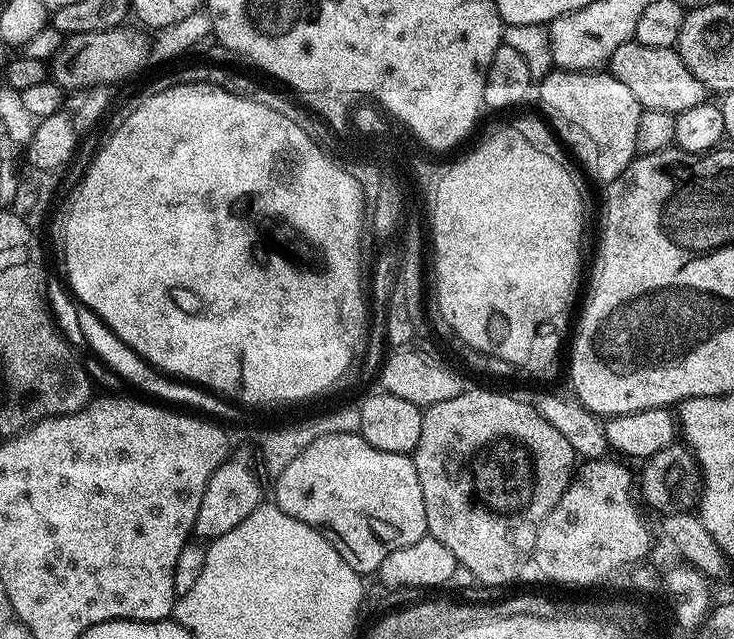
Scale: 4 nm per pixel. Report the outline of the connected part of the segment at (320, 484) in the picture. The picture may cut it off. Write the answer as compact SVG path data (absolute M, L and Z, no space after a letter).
M342 433L303 450L282 475L279 493L274 497L276 507L290 514L290 518L298 518L298 522L306 522L306 526L321 532L330 546L334 546L334 550L338 550L344 561L358 573L379 573L382 562L386 562L386 554L428 535L422 482L418 482L416 462L411 455L378 450L357 433Z

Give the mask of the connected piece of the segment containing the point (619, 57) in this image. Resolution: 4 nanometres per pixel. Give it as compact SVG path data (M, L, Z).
M629 42L614 50L606 68L611 76L622 82L622 86L630 89L634 98L638 98L641 109L653 108L675 114L705 103L706 89L690 74L676 48L655 48Z

